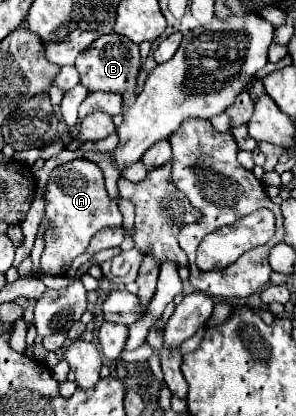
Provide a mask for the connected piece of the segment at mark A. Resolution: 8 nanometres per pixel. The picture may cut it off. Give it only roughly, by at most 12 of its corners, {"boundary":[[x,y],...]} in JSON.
{"boundary":[[72,159],[50,173],[40,265],[56,271],[98,231],[122,225],[102,169]]}

